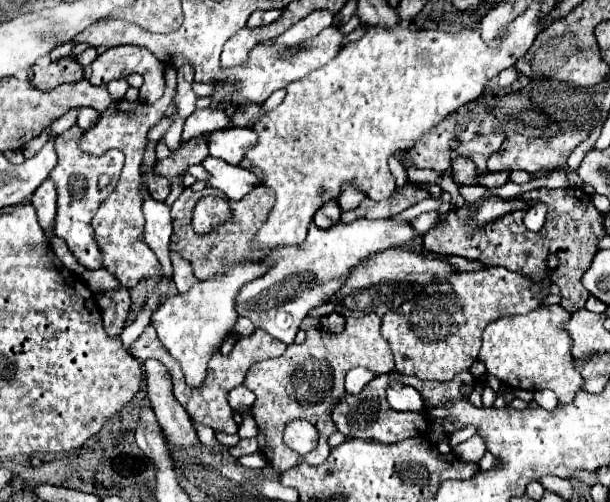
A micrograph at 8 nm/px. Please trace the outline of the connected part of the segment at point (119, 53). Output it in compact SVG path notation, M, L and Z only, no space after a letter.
M120 45L110 47L92 63L92 85L106 85L112 79L126 77L130 73L140 73L144 77L144 87L140 87L139 101L154 103L164 93L164 65L144 47Z

